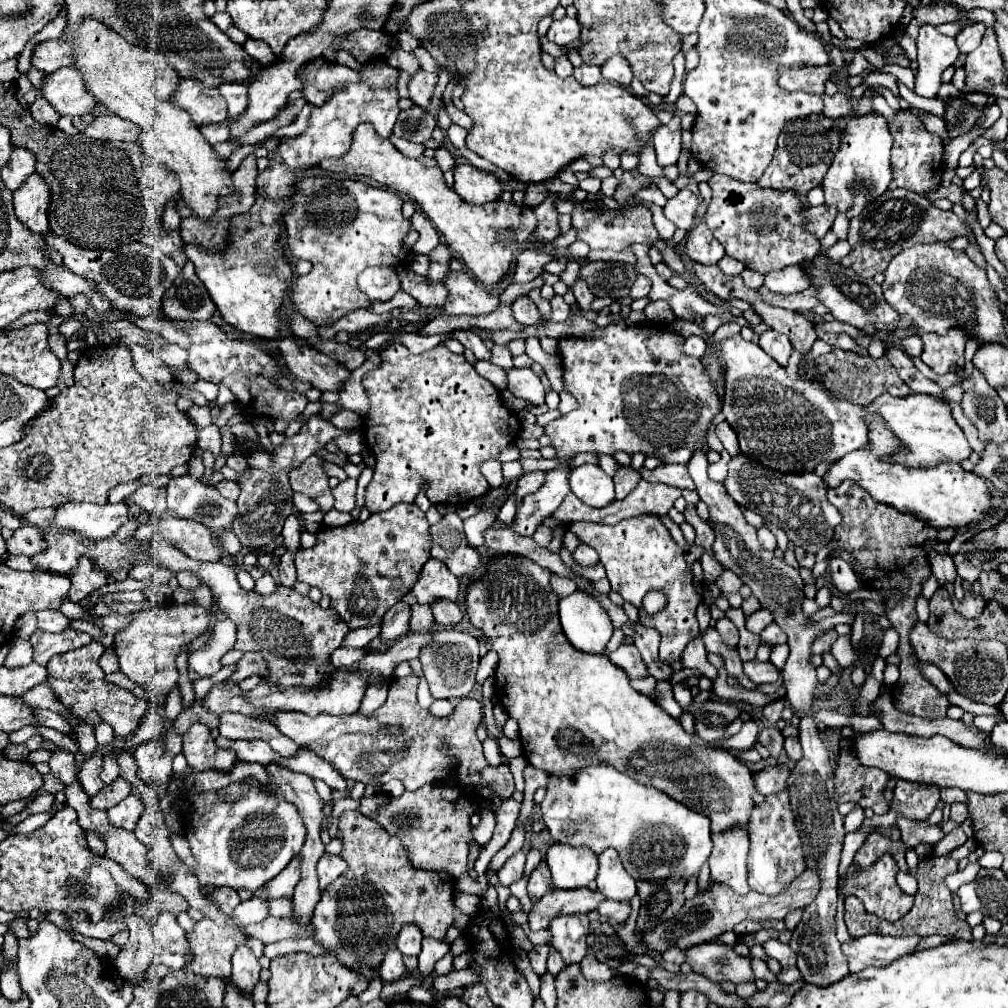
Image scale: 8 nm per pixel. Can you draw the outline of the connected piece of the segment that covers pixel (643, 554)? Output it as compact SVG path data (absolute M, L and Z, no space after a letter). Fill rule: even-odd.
M638 515L632 519L624 519L618 525L578 521L570 525L570 531L574 531L582 539L582 543L596 549L600 561L606 567L612 589L618 591L624 601L632 603L638 609L640 623L660 631L660 661L678 661L688 641L700 635L696 621L696 607L700 605L700 601L694 589L694 575L686 563L684 551L674 543L670 531L654 515ZM650 589L660 589L668 597L666 609L658 615L648 615L642 611L642 599Z

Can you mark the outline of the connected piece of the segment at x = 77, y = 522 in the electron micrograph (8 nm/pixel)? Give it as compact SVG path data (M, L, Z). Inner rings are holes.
M66 501L56 507L56 513L46 529L50 531L66 529L66 531L76 531L90 539L106 539L126 521L128 521L128 509L124 503L92 505L92 503Z

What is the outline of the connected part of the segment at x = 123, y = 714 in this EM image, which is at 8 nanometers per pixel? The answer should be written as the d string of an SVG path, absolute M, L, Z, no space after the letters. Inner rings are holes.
M92 641L80 649L56 655L48 661L46 669L50 673L48 677L48 685L54 689L56 697L70 707L84 723L94 725L96 721L106 721L108 725L112 725L114 735L126 737L130 733L134 733L142 721L142 717L146 715L148 709L148 701L146 699L138 699L132 692L122 689L116 685L106 683L104 681L103 670L98 665L98 661L103 654L105 647L102 643Z

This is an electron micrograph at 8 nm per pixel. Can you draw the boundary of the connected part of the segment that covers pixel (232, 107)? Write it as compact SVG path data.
M224 83L220 85L222 97L228 101L228 115L240 117L248 107L248 85L246 83Z

